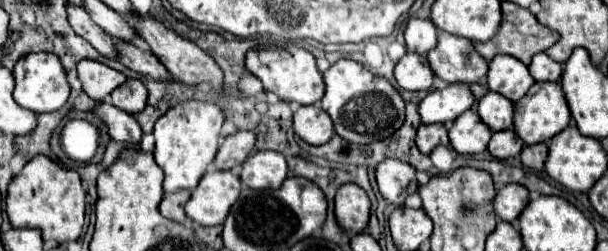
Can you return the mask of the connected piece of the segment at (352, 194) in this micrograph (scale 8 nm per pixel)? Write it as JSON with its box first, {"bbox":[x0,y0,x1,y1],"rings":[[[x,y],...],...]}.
{"bbox":[334,183,370,233],"rings":[[[344,183],[336,191],[334,207],[338,223],[352,233],[362,233],[368,227],[370,219],[370,199],[366,191],[356,183]]]}

